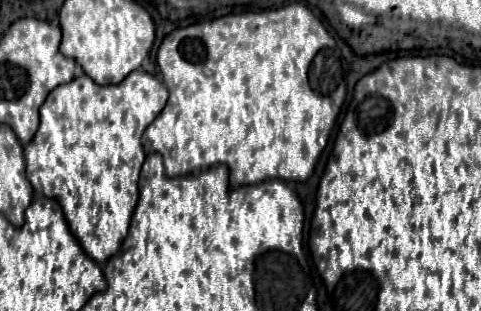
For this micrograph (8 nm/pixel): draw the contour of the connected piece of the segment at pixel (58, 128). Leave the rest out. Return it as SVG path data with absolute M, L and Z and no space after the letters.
M138 69L138 71L132 71L130 75L126 75L126 79L122 79L122 83L118 85L98 85L94 83L88 75L80 75L80 77L74 77L70 83L64 83L64 85L58 85L54 91L50 91L50 95L46 97L46 101L42 103L40 107L40 127L38 131L34 133L32 141L24 145L24 159L26 159L26 177L28 181L32 183L34 191L46 195L46 197L54 197L58 199L58 203L62 205L62 211L66 215L66 223L72 231L72 235L80 241L82 249L98 263L104 263L106 259L110 259L122 245L124 237L128 235L128 225L130 225L130 217L134 213L134 207L136 207L136 201L138 201L138 177L140 177L140 167L146 159L144 155L144 149L142 149L142 133L144 129L156 119L156 115L162 111L162 107L166 105L166 99L168 99L168 91L164 87L164 83L160 83L154 75L146 73L144 69Z

